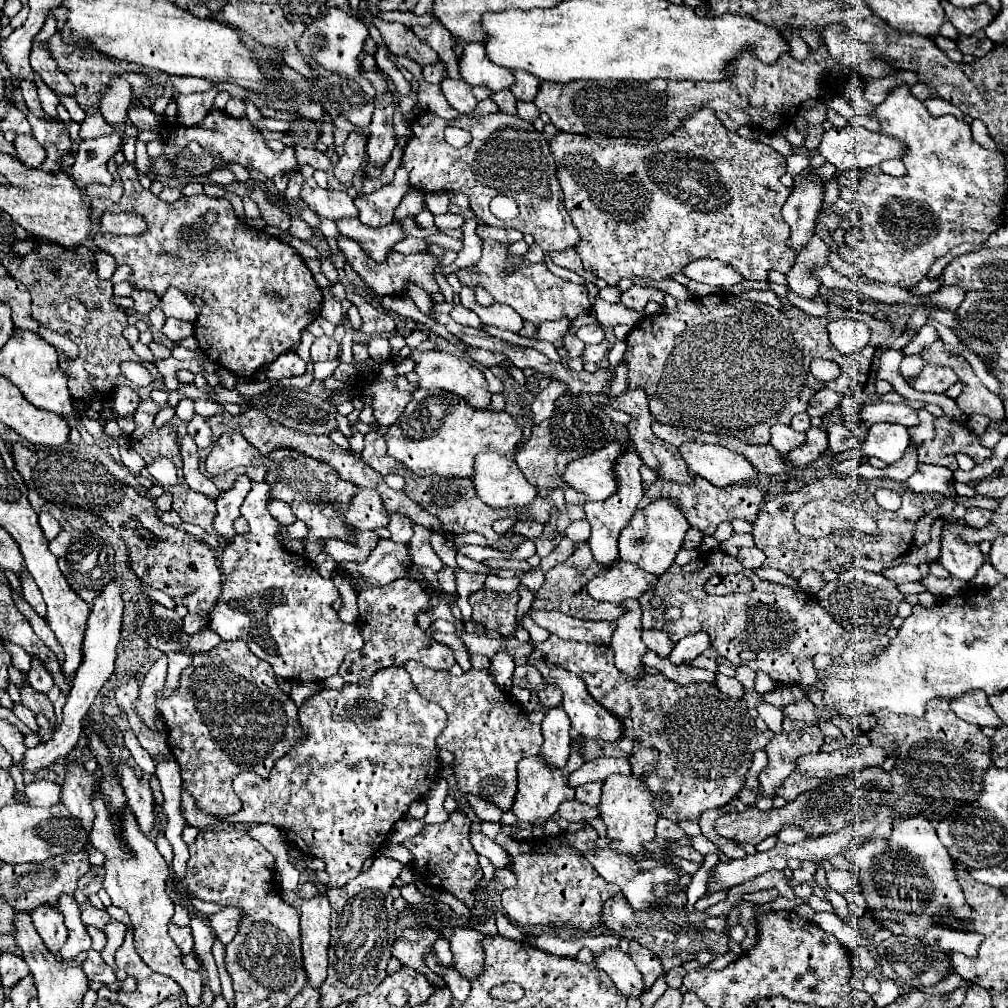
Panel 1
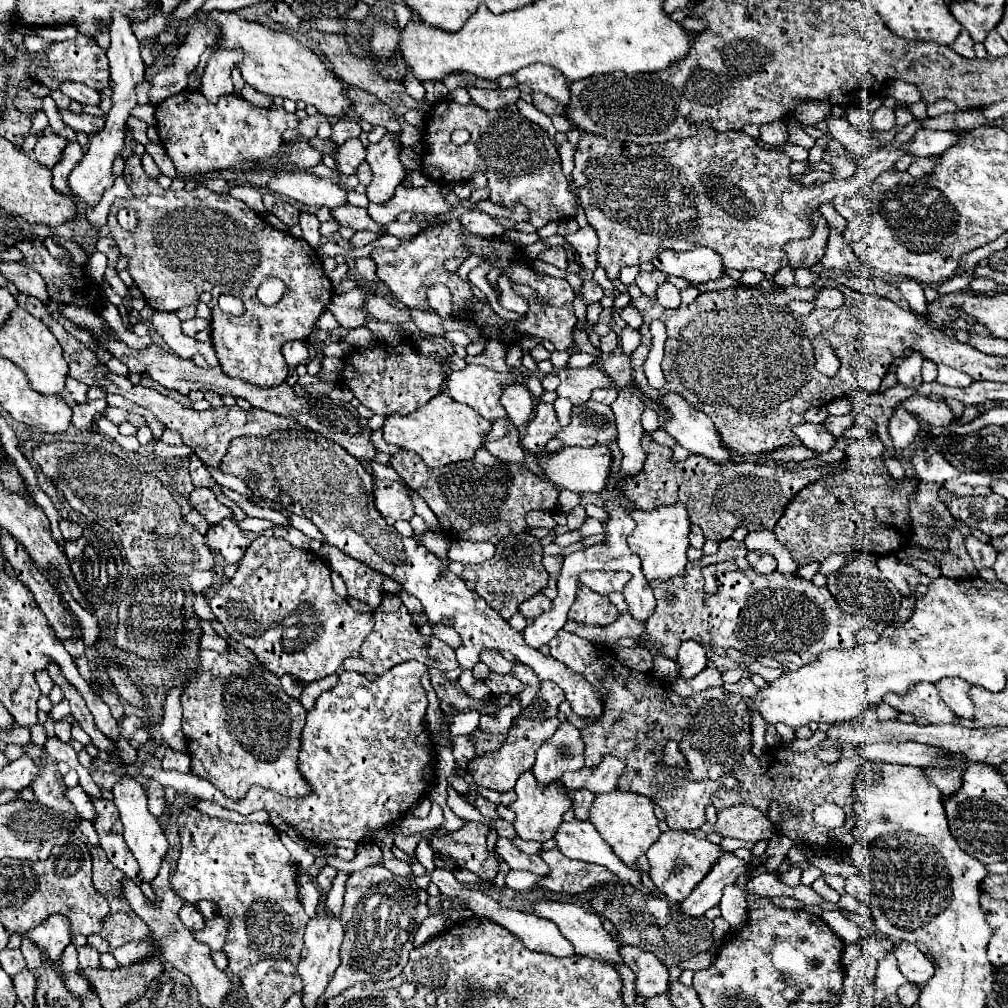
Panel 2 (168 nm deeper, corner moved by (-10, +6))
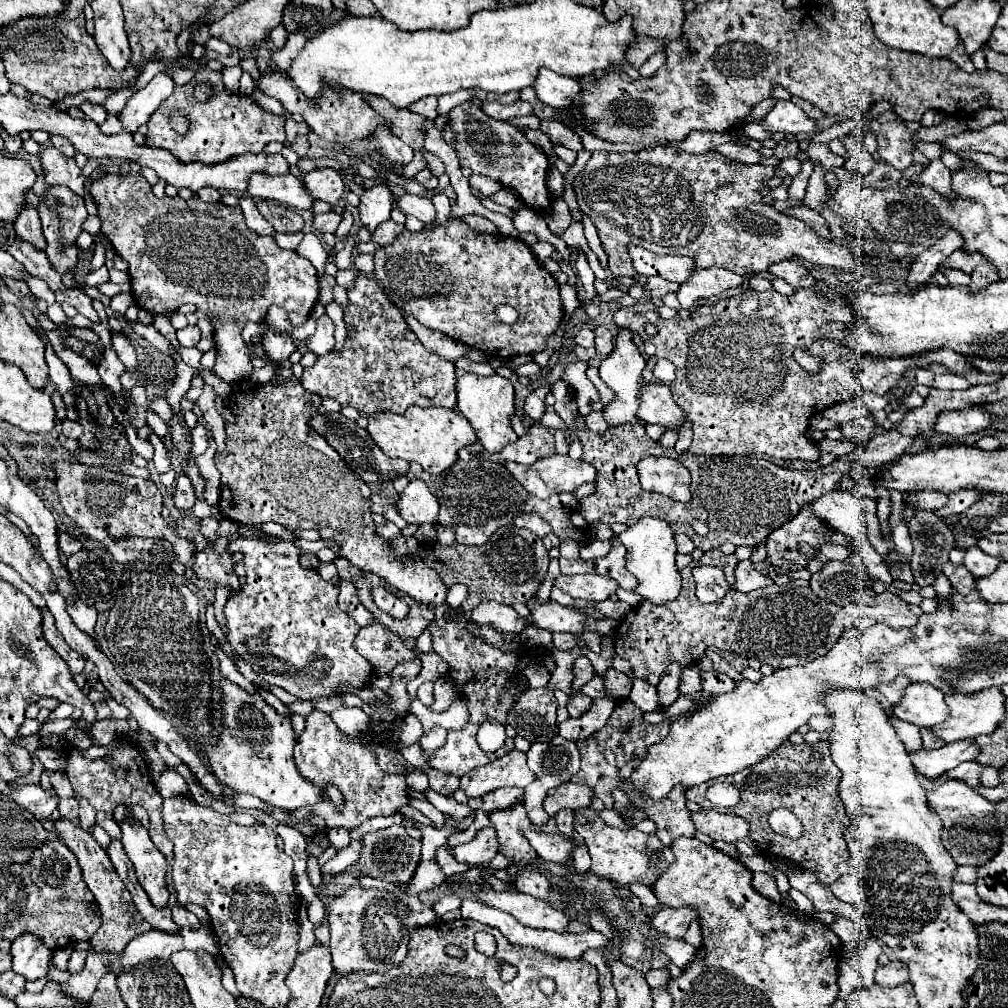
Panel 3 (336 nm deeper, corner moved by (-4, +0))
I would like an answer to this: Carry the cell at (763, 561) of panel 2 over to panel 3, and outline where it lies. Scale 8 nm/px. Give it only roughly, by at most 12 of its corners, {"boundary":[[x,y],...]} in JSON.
{"boundary":[[751,560],[735,568],[735,588],[751,592],[773,584],[773,578],[755,570]]}

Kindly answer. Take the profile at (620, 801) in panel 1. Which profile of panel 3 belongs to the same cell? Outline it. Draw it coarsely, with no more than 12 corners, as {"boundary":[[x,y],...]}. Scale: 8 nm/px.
{"boundary":[[575,810],[591,872],[651,886],[673,862],[655,834]]}

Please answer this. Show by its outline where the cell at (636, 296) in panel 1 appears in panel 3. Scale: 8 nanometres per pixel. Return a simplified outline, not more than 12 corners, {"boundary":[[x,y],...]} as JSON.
{"boundary":[[651,276],[645,288],[651,298],[663,298],[667,292],[677,292],[679,284]]}

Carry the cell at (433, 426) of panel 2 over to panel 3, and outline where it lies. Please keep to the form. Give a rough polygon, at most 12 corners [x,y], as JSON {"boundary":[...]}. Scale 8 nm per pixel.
{"boundary":[[451,408],[369,416],[391,458],[441,474],[477,440]]}

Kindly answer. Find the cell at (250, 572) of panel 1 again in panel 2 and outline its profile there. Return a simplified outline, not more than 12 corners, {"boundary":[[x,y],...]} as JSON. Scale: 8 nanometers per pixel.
{"boundary":[[257,538],[209,606],[269,672],[360,657],[373,614],[315,552]]}

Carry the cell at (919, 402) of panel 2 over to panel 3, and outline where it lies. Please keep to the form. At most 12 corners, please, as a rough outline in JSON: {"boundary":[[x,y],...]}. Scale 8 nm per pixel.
{"boundary":[[979,406],[939,412],[931,432],[959,438],[981,432],[991,414]]}

